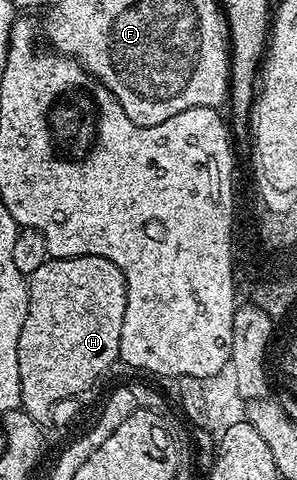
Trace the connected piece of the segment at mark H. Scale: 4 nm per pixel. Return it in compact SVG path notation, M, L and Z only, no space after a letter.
M75 256L61 260L49 258L27 281L26 322L22 322L22 334L18 334L20 402L30 418L44 426L48 419L53 419L56 403L83 397L83 392L94 387L96 379L120 360L122 318L126 318L126 278L122 270L106 258Z

